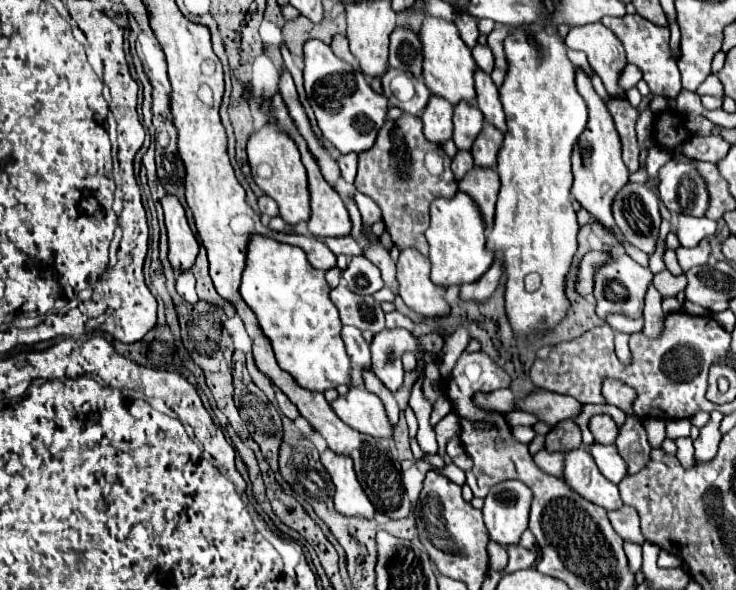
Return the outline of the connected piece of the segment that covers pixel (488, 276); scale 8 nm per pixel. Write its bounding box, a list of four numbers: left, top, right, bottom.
[460,258,504,302]

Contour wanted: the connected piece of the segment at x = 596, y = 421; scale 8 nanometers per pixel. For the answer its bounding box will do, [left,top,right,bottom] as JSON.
[588,414,618,444]

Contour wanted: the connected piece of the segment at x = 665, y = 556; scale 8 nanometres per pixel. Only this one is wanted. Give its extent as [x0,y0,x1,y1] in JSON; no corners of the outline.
[658,550,680,568]

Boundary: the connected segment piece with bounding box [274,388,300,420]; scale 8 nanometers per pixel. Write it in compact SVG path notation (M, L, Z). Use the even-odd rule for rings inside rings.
M274 388L276 390L276 400L278 400L278 404L280 404L280 410L290 418L290 420L296 420L298 416L300 416L300 412L298 412L298 408L278 390L278 388Z

